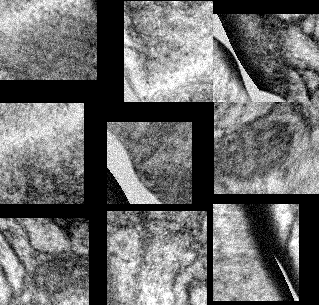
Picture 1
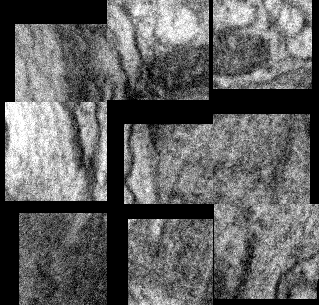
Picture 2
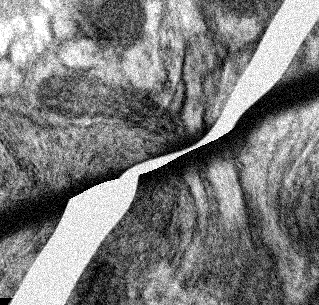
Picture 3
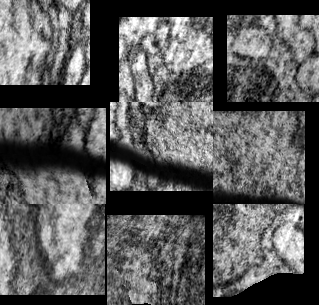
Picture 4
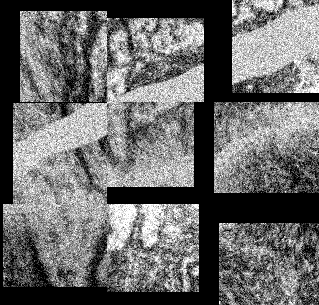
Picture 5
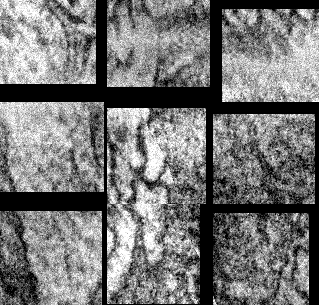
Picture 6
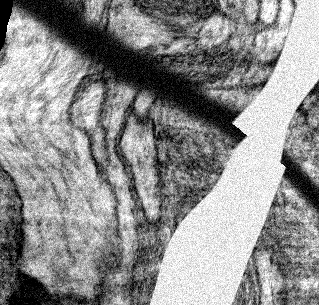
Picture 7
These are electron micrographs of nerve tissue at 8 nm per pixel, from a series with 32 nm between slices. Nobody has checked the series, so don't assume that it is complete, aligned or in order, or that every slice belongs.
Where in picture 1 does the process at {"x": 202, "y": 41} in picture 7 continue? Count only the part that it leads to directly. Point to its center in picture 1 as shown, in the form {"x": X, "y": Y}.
{"x": 248, "y": 109}

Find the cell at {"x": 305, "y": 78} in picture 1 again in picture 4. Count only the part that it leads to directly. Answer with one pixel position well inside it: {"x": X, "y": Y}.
{"x": 75, "y": 70}

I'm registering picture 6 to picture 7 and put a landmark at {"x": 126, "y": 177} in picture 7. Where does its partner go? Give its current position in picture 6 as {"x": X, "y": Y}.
{"x": 134, "y": 226}

